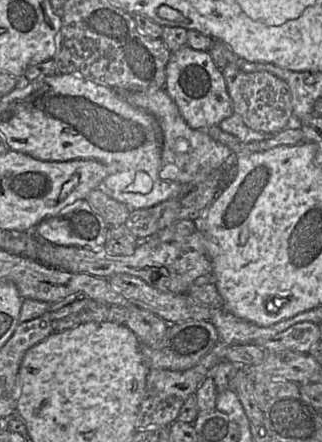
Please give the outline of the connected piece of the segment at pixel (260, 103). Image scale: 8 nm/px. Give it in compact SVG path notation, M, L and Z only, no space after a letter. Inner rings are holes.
M231 63L221 71L232 101L233 113L240 115L249 128L272 135L287 128L292 116L292 100L286 82L266 71L244 72Z

